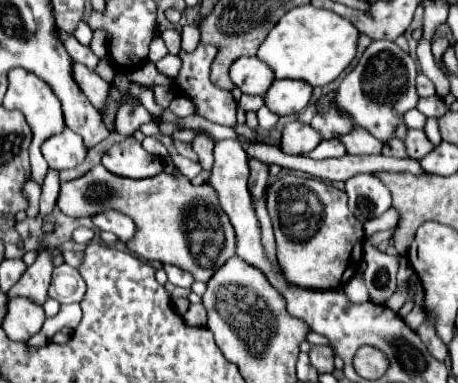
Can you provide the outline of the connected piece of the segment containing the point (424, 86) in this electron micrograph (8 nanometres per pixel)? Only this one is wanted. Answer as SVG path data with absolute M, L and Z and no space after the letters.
M423 73L417 75L417 95L419 97L431 97L431 95L435 95L435 85Z

